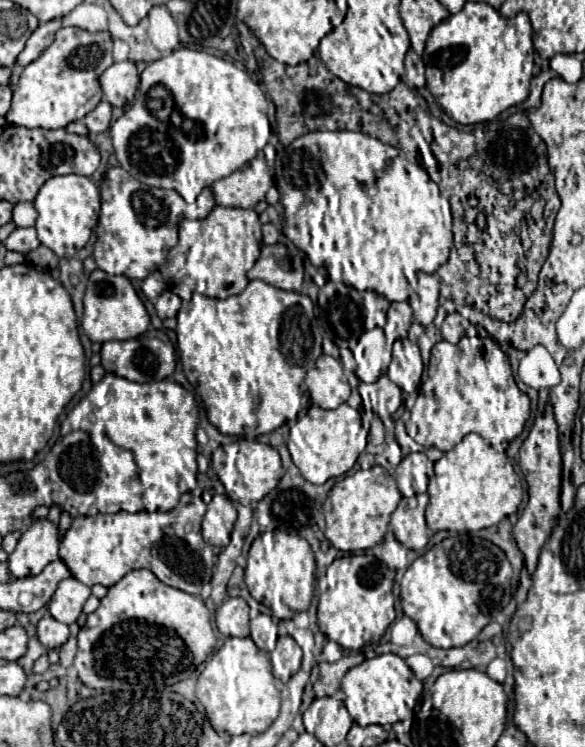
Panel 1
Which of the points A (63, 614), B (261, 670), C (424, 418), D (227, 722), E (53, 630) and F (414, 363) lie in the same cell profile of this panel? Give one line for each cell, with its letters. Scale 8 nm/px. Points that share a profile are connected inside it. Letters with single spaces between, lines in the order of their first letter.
A
B D
C
E
F

